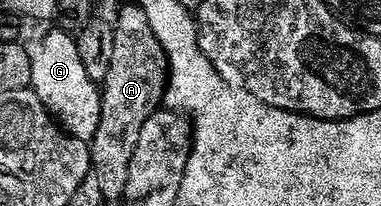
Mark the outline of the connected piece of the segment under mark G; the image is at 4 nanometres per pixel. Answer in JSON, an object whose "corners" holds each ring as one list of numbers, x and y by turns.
{"corners":[[61,30,53,31,43,38,42,45,38,49,36,47,33,49,32,55,34,61,32,62,32,82,30,83,30,88,40,98,40,102,44,102,44,106,50,109,51,116,71,136,78,140,93,141,102,118,101,87,96,82,92,82,92,78,88,78,88,74,84,70,84,62,80,58,77,39,69,32]]}

